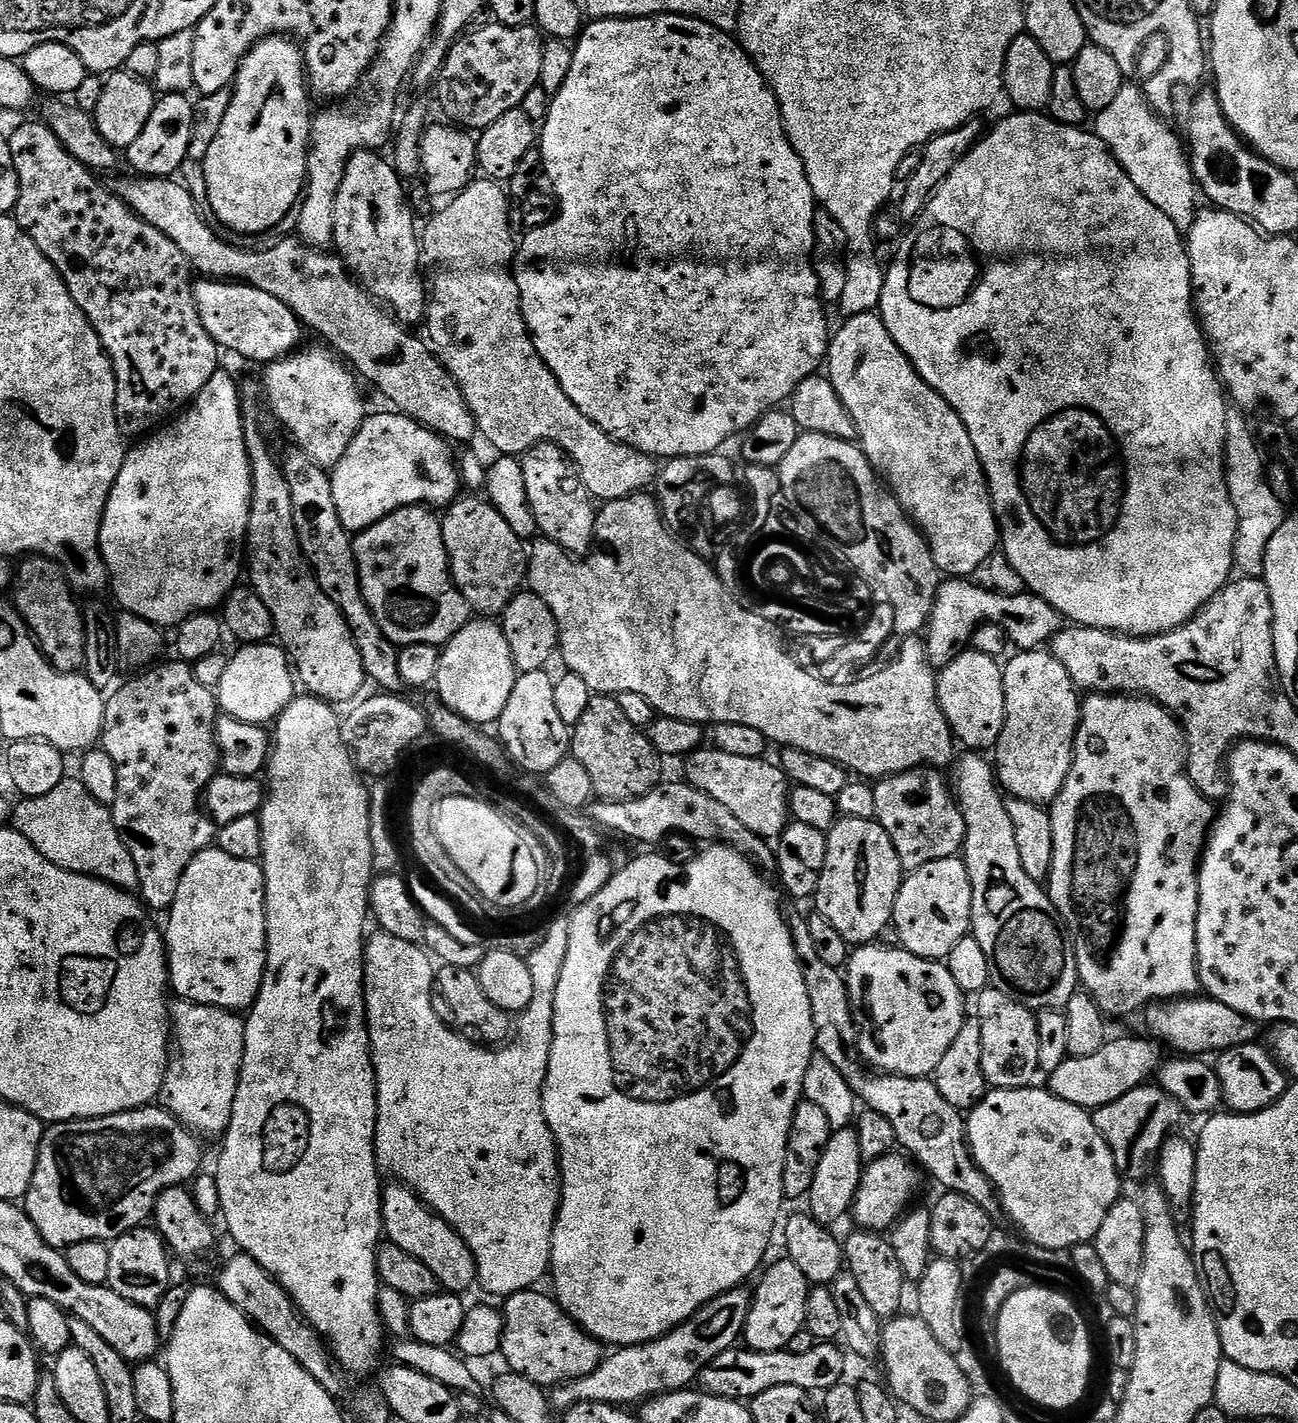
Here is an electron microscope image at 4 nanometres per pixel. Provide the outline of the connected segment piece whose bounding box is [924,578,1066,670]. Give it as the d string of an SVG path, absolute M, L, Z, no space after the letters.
M964 578L945 579L936 592L924 640L924 649L933 668L939 670L950 663L971 641L981 624L1000 624L1017 649L1040 650L1059 634L1066 621L1058 610L1054 610L1054 606L1050 606L1050 602L1041 596L1033 596L1027 590L1017 596L1001 596Z

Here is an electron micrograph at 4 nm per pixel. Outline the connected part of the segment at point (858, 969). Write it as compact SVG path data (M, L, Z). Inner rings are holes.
M873 942L857 947L849 955L846 979L848 1003L852 1005L854 1021L854 1045L856 1044L857 1050L860 1051L859 1059L869 1069L880 1074L931 1077L938 1062L942 1062L946 1050L950 1050L950 1042L954 1042L966 1019L965 993L960 991L958 982L954 982L948 967L943 963L924 960L921 956L905 952L899 946L886 948Z

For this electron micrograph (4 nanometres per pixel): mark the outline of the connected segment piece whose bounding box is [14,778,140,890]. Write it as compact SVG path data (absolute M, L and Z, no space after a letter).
M66 778L60 783L57 788L50 790L50 794L45 796L38 796L35 798L24 798L19 801L14 808L14 827L16 831L22 833L24 837L40 851L41 854L46 857L50 862L54 862L59 868L65 868L67 872L79 872L81 876L94 876L98 880L105 880L108 884L112 884L115 888L122 888L125 890L136 890L139 889L140 879L138 878L138 870L134 866L134 858L130 858L130 850L126 850L126 846L120 840L118 830L114 826L112 821L111 811L105 805L99 804L94 798L90 798L90 794L86 790L86 786L80 783L79 779Z

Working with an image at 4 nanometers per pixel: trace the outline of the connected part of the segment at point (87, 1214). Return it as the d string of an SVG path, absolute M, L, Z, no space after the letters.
M149 1106L147 1108L136 1108L133 1112L123 1112L113 1116L103 1116L93 1120L68 1120L65 1124L54 1124L44 1129L44 1137L38 1146L38 1158L34 1166L34 1178L30 1178L30 1190L25 1194L22 1207L28 1213L30 1222L42 1234L42 1238L50 1246L61 1250L67 1250L78 1242L90 1242L91 1240L102 1240L111 1242L118 1239L122 1234L132 1232L134 1229L147 1225L150 1217L156 1211L156 1199L162 1194L162 1190L167 1188L178 1188L187 1185L187 1180L192 1180L200 1172L200 1167L204 1164L204 1148L201 1137L192 1129L181 1124L167 1108L163 1106Z

